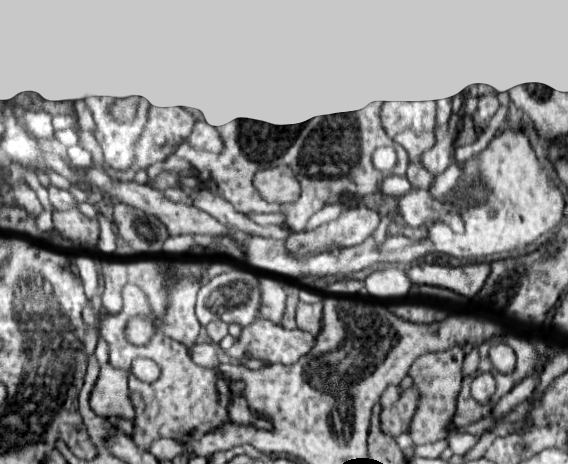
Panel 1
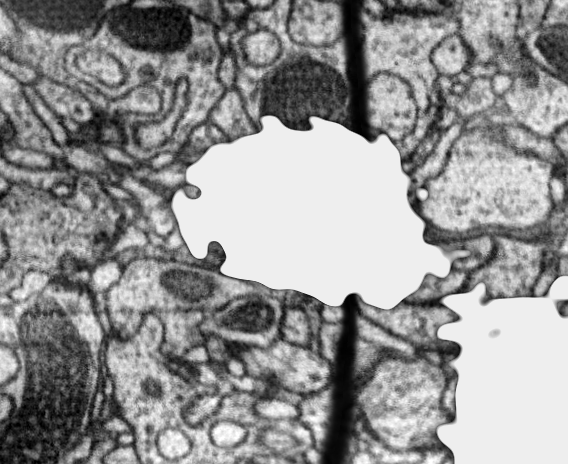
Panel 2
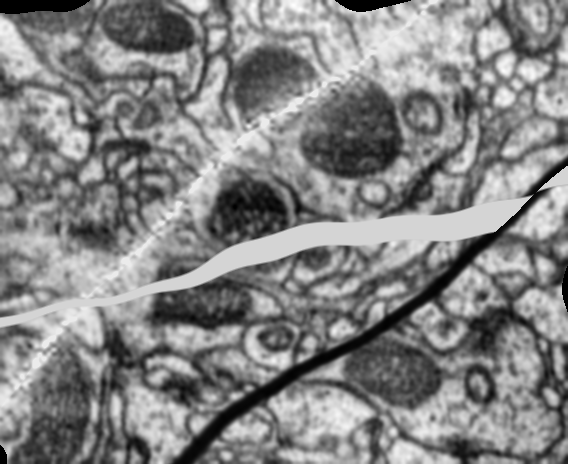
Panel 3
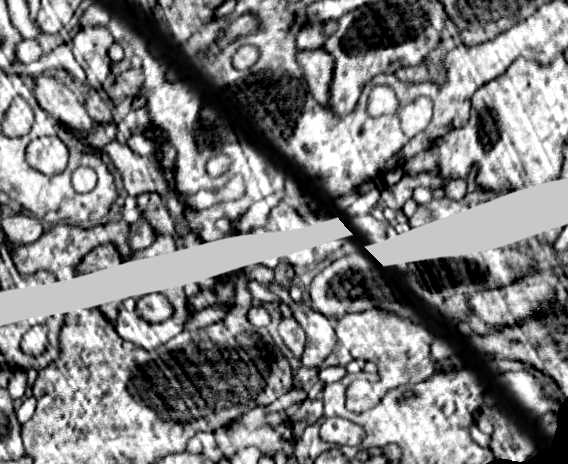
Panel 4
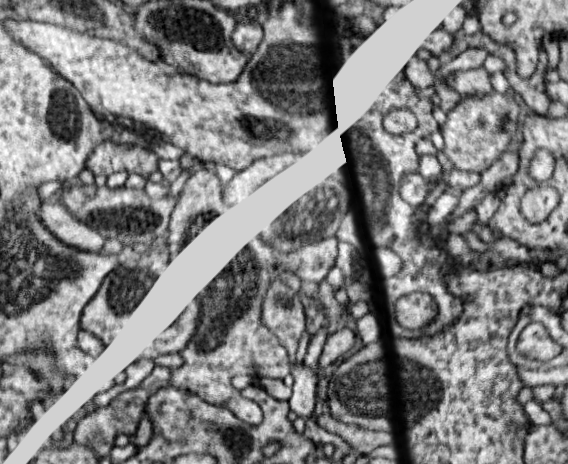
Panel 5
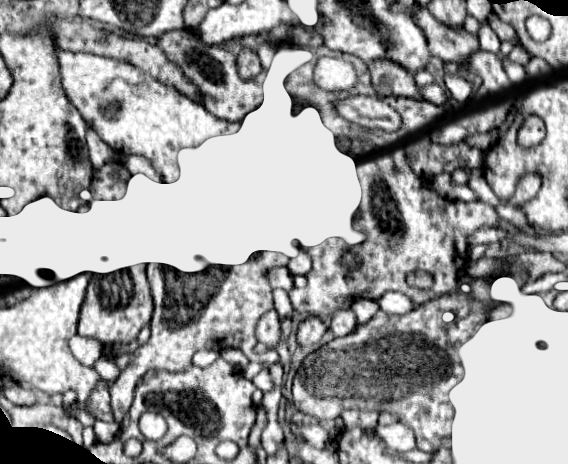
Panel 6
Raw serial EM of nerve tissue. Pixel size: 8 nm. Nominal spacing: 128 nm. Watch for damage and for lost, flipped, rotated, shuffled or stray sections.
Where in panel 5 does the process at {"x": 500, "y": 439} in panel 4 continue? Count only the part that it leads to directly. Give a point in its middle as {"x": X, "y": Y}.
{"x": 97, "y": 431}

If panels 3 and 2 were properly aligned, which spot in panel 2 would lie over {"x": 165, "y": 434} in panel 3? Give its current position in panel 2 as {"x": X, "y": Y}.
{"x": 156, "y": 411}

